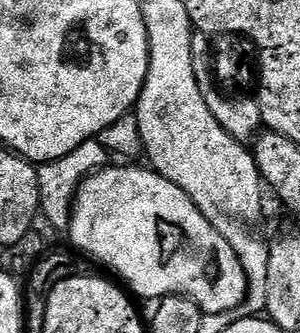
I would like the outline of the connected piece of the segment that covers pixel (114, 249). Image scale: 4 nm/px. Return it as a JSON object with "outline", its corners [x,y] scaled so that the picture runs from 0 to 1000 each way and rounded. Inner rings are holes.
{"outline":[[[360,495],[280,538],[237,625],[230,709],[240,724],[280,769],[307,766],[323,787],[373,802],[413,838],[407,847],[440,889],[527,904],[560,886],[613,886],[653,910],[680,949],[793,937],[823,898],[823,835],[790,760],[777,760],[777,736],[763,736],[757,715],[577,544],[477,502]]]}

